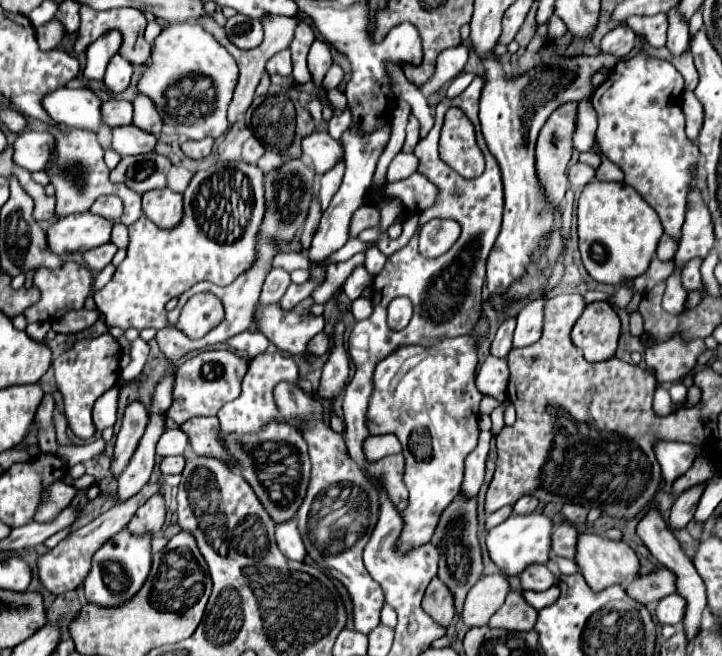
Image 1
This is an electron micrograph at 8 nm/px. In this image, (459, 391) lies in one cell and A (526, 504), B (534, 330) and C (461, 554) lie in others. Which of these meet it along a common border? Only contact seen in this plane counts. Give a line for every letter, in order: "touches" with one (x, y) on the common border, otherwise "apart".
A: apart
B: apart
C: touches (440, 515)

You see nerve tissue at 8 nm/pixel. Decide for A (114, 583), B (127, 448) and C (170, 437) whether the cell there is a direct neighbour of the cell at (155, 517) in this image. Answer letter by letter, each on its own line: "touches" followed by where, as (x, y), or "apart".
A: touches (137, 535)
B: apart
C: apart

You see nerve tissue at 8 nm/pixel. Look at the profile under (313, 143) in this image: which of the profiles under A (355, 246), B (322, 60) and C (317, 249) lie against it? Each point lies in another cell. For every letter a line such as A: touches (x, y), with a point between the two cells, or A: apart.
A: apart
B: apart
C: touches (343, 148)

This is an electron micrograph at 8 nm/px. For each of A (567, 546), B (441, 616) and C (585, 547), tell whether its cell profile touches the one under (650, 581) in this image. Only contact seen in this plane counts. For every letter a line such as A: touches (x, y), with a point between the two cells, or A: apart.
A: apart
B: apart
C: touches (631, 578)

